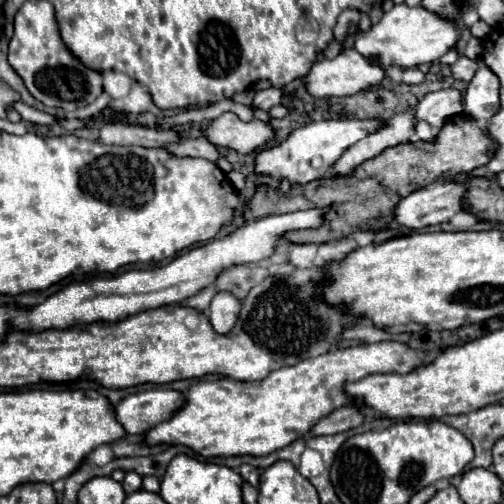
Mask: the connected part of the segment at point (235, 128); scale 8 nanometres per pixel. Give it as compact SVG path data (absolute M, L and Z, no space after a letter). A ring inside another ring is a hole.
M224 112L220 118L210 122L206 134L214 146L232 148L240 154L252 154L262 150L266 142L274 138L274 128L270 126L270 122L256 118L242 122L236 114Z

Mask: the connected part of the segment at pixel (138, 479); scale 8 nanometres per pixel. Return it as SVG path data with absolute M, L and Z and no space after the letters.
M128 472L126 478L124 478L124 482L122 482L122 486L124 486L126 494L132 494L132 492L136 492L136 490L142 488L142 476L136 474L136 472Z

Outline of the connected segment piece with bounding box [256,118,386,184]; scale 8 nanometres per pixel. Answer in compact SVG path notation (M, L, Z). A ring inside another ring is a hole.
M370 118L370 120L324 120L324 122L310 122L298 130L294 130L284 142L270 150L262 150L256 154L256 172L276 176L280 180L290 180L290 184L308 184L326 176L334 162L342 156L358 140L366 138L368 134L376 132L386 120Z

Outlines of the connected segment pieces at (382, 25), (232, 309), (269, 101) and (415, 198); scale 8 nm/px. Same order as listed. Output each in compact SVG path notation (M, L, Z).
M396 4L392 10L384 12L382 20L370 28L368 34L358 32L356 34L356 50L362 56L376 58L376 62L382 68L414 68L424 62L436 62L440 60L450 48L456 46L464 30L462 20L446 20L440 18L438 14L422 8L422 6L406 6L406 4Z
M220 292L220 296L212 298L208 318L218 334L228 334L234 328L238 314L240 314L240 300L228 296L228 292Z
M266 88L256 92L252 106L260 110L270 110L272 106L280 106L282 100L284 100L284 92L280 88Z
M448 182L420 188L394 206L394 222L410 230L448 222L456 212L462 210L460 192L464 192L460 184Z

